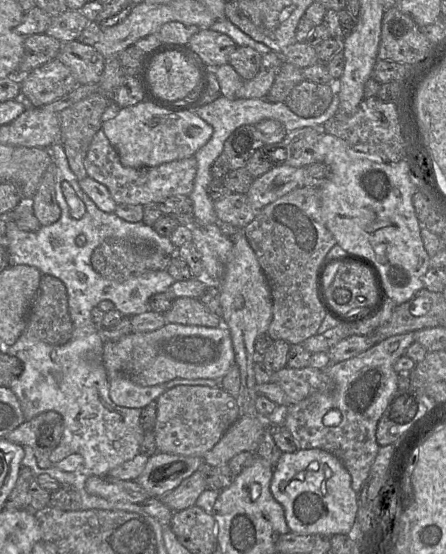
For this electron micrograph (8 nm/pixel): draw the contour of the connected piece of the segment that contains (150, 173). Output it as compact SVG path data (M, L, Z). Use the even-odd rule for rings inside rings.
M100 129L93 137L86 157L88 177L105 185L112 198L118 204L159 204L173 196L189 196L193 190L197 171L195 157L171 161L153 167L126 167L119 158L117 151L110 144Z

